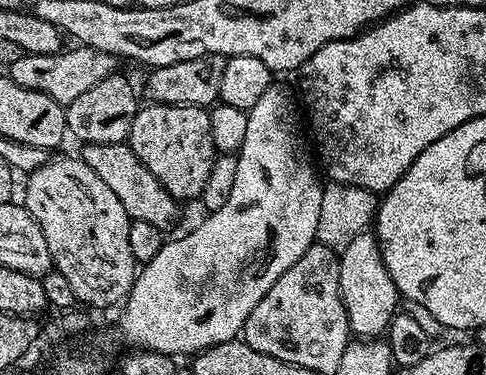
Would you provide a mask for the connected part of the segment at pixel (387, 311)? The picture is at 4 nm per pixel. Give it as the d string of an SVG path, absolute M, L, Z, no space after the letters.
M370 230L356 234L356 238L352 238L352 242L341 249L338 261L340 294L351 333L358 338L381 337L389 328L390 319L399 311L400 297L396 282L392 282L392 274L388 274L388 266L384 266L377 236Z

